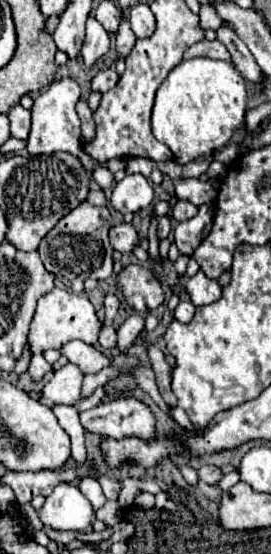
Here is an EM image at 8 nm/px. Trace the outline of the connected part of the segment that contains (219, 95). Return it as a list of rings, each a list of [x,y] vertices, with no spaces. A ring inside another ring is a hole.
[[[191,58],[183,60],[159,86],[151,128],[155,138],[169,146],[175,160],[187,164],[213,154],[213,150],[221,150],[233,132],[243,126],[245,108],[245,82],[233,64],[211,58]]]

